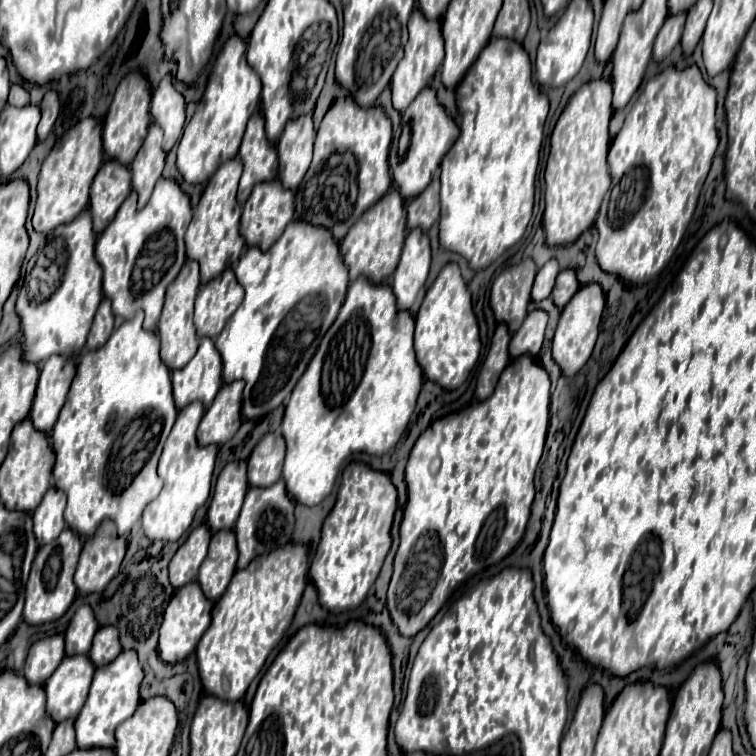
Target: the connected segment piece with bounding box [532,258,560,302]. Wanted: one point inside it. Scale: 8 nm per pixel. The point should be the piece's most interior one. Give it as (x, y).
(547, 274)

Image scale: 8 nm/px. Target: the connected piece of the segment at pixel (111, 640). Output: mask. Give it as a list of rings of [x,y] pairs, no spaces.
[[[100,626],[94,640],[92,640],[92,648],[88,652],[90,660],[94,662],[94,666],[104,666],[108,662],[112,662],[112,658],[116,658],[116,654],[120,654],[120,638],[118,638],[118,628],[116,626]]]

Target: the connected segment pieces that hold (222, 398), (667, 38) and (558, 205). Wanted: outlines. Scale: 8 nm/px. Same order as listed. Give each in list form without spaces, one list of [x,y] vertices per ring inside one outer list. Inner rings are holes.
[[[244,380],[222,384],[214,402],[210,404],[200,422],[198,428],[200,446],[222,444],[236,434],[236,430],[242,424],[242,390]]]
[[[684,12],[668,14],[668,18],[664,20],[664,24],[656,36],[656,42],[654,42],[654,60],[656,62],[660,62],[664,56],[668,56],[672,52],[672,48],[680,42],[680,36],[684,30],[684,20],[686,20]]]
[[[608,80],[582,84],[564,106],[552,136],[546,164],[546,210],[544,232],[548,244],[572,244],[596,220],[600,202],[610,190],[608,172],[608,122],[612,116],[612,86]]]

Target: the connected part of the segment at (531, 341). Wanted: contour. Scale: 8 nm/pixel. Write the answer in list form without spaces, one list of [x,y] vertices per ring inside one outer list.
[[[544,310],[528,312],[522,326],[514,332],[514,336],[510,340],[510,348],[508,348],[510,356],[516,358],[524,352],[536,356],[542,348],[542,342],[544,342],[546,322],[548,322],[548,314]]]

